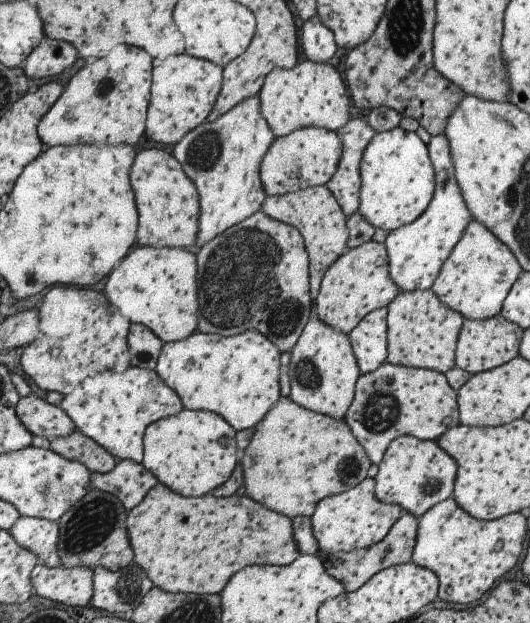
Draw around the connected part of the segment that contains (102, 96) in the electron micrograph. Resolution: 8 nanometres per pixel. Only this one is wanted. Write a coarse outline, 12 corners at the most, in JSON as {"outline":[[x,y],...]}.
{"outline":[[117,45],[37,126],[45,147],[145,135],[153,59]]}

